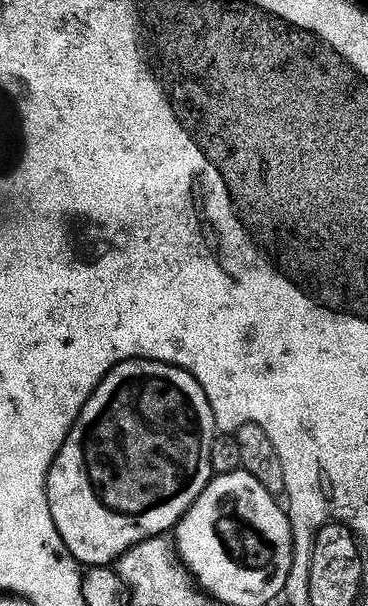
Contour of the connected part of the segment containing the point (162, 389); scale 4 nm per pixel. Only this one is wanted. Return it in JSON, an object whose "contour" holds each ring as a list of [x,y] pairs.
{"contour":[[[135,357],[131,361],[119,361],[103,378],[95,384],[95,389],[87,397],[87,401],[81,407],[77,419],[71,425],[71,430],[61,443],[57,455],[53,459],[51,469],[47,473],[47,502],[49,511],[53,515],[53,523],[73,559],[83,567],[103,567],[114,559],[117,559],[124,550],[138,541],[144,541],[146,537],[157,537],[174,530],[176,523],[182,517],[183,512],[189,508],[201,495],[201,491],[211,480],[213,474],[209,467],[209,447],[215,429],[215,420],[211,414],[209,403],[193,375],[176,365],[167,365],[164,361],[150,361],[144,357]]]}

